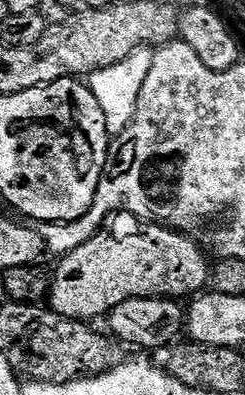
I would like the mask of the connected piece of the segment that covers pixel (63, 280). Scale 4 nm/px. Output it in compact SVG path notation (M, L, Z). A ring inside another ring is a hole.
M114 213L102 225L99 232L91 239L87 239L87 243L83 243L79 247L75 247L75 251L64 254L60 258L61 261L57 265L57 270L52 270L51 280L49 282L49 291L47 294L48 308L52 309L54 313L58 313L61 317L67 319L75 319L76 321L83 321L86 323L96 322L96 317L104 318L115 307L119 307L119 303L127 303L136 297L168 297L170 299L188 298L190 295L197 295L202 292L210 284L211 261L203 252L200 245L191 238L186 237L184 233L176 233L173 229L167 229L164 225L154 225L152 221L140 221L135 215L130 213Z

